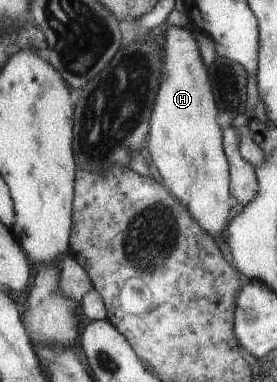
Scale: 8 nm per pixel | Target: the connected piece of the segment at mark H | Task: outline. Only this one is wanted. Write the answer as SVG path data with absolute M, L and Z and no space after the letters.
M170 26L164 43L164 65L156 103L150 117L148 149L164 185L184 201L197 225L212 237L227 227L233 216L229 164L223 149L223 131L216 121L218 107L197 41L184 27Z

